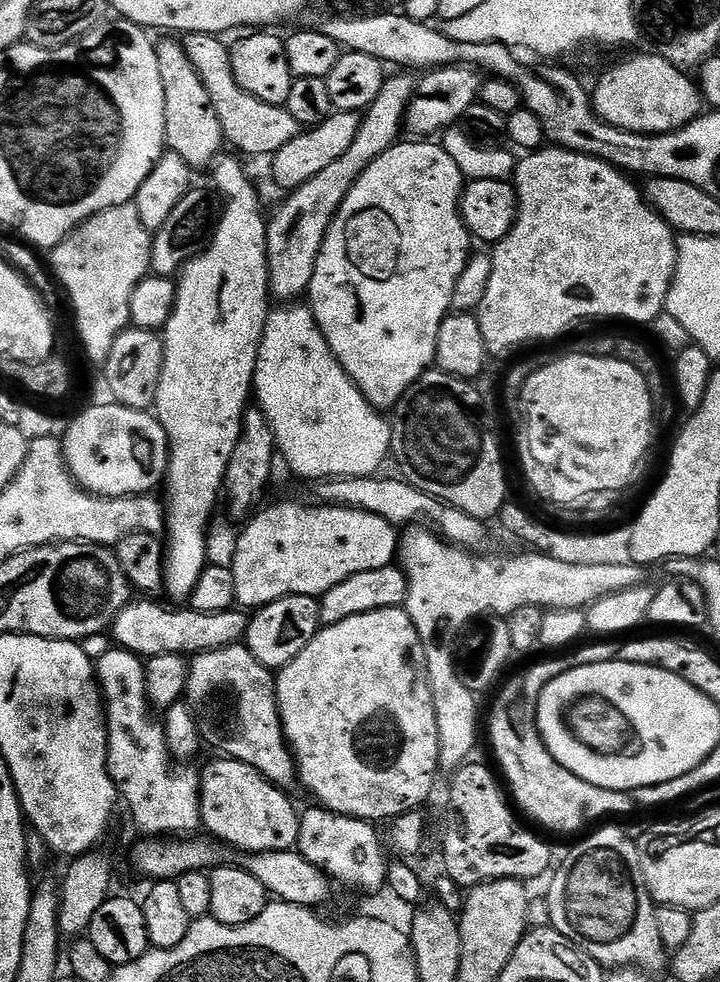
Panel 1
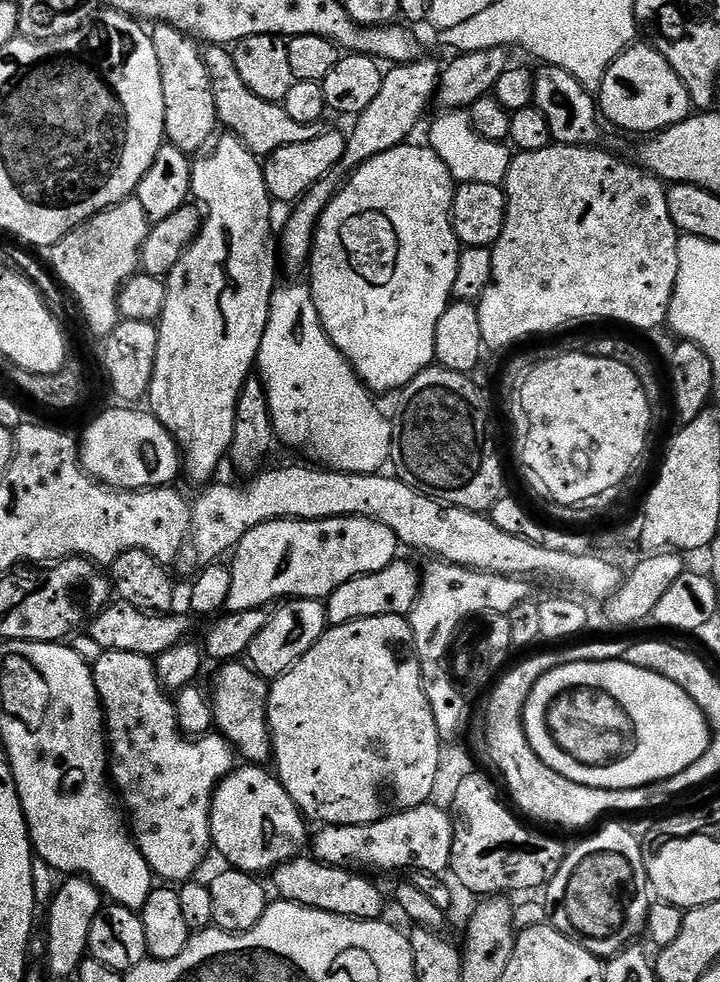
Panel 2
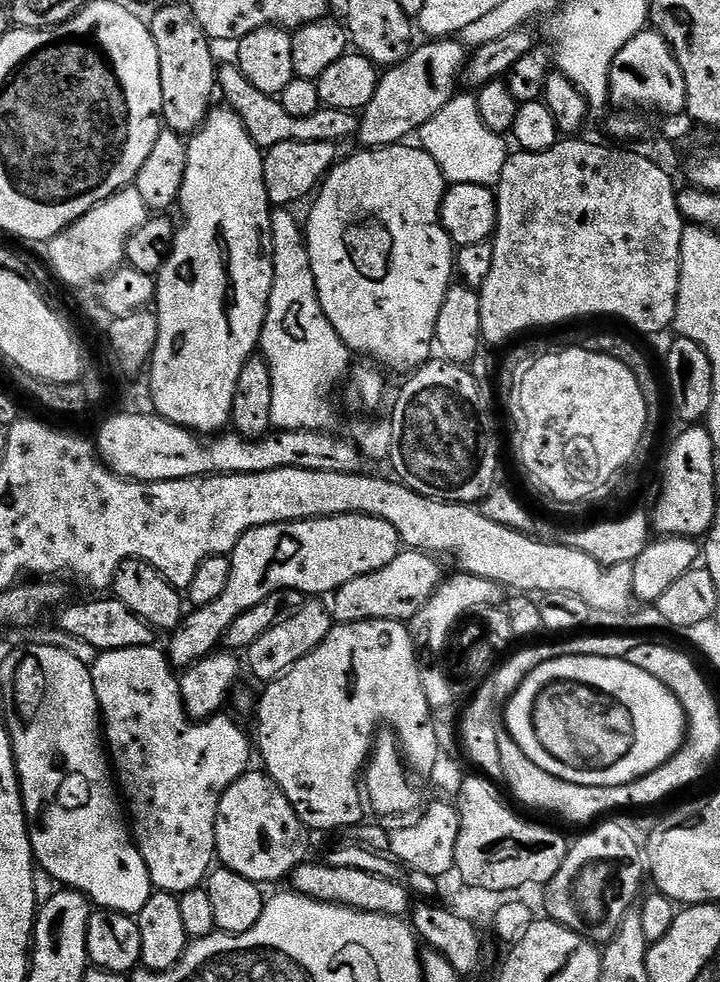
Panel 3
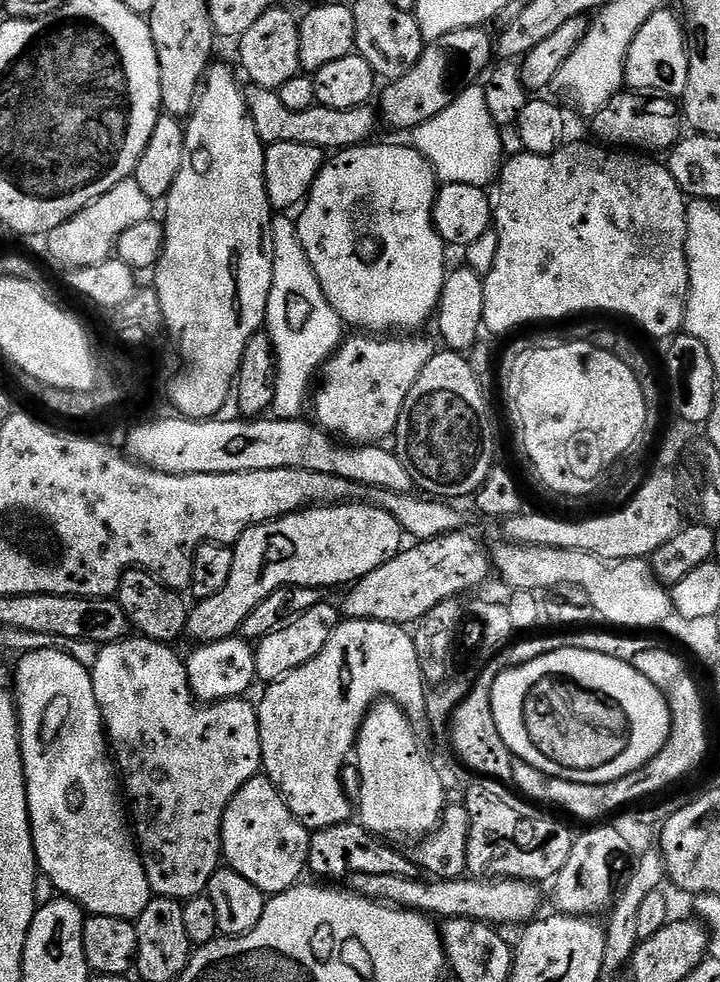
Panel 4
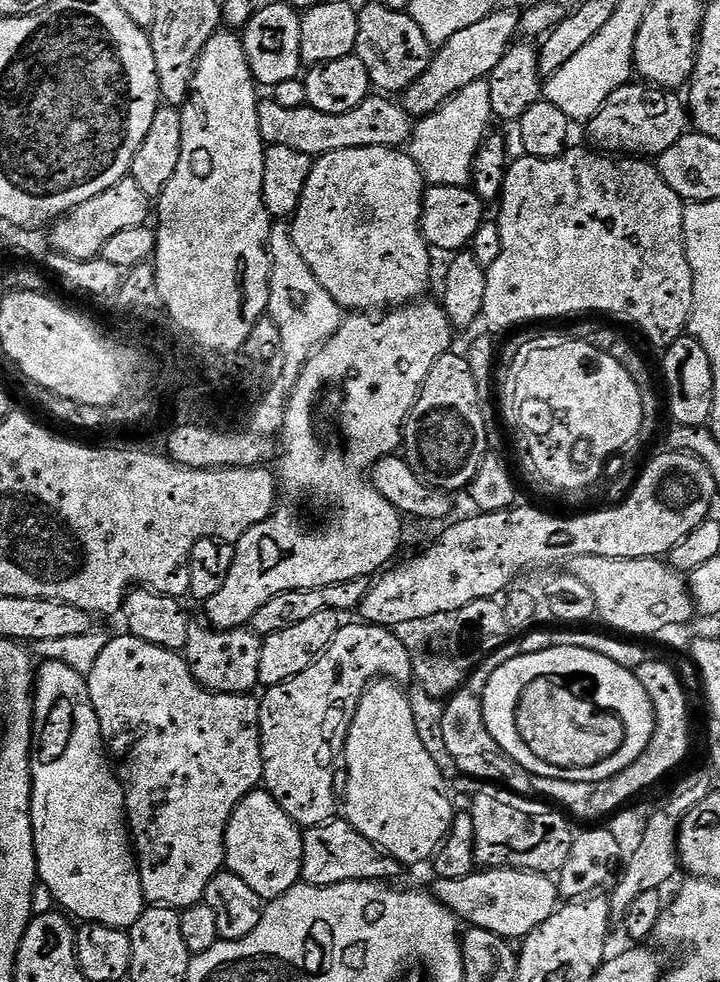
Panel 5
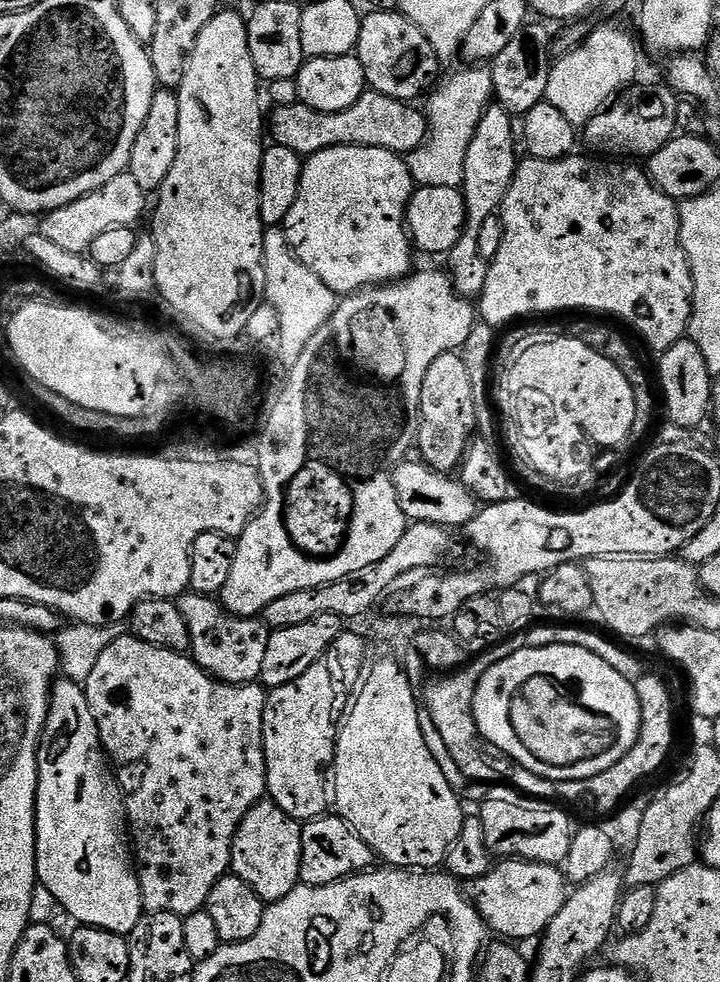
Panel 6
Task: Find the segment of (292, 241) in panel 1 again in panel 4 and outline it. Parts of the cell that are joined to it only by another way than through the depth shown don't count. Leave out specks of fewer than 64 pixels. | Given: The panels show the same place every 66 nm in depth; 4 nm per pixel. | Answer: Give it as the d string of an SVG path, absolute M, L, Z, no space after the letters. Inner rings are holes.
M484 26L454 30L454 34L446 34L446 38L429 43L422 58L418 58L418 66L414 66L410 74L391 81L385 87L388 89L379 93L378 112L383 123L385 120L392 128L411 130L442 114L442 110L446 110L446 106L450 106L456 96L489 71L494 60L494 36L488 31Z

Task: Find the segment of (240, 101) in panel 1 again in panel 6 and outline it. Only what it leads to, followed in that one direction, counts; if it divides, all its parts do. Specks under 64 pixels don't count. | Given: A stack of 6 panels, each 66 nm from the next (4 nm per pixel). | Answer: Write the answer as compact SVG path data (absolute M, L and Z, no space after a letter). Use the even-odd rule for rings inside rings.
M371 90L364 91L362 98L358 102L354 102L354 106L350 106L350 110L342 110L341 112L315 112L310 106L299 102L285 108L273 107L271 111L271 139L278 146L286 146L286 150L294 150L301 158L313 156L334 146L370 146L371 148L407 154L422 147L428 138L428 117L421 109L419 112L416 106L411 103L395 100L386 94Z

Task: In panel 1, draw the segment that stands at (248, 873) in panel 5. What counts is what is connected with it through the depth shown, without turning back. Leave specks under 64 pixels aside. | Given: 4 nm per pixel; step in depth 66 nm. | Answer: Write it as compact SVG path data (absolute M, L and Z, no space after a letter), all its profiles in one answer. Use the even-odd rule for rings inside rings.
M216 759L220 760L203 769L200 777L200 823L203 831L221 845L229 844L237 848L240 854L293 851L301 813L296 812L289 793L270 783L261 772L246 762Z

